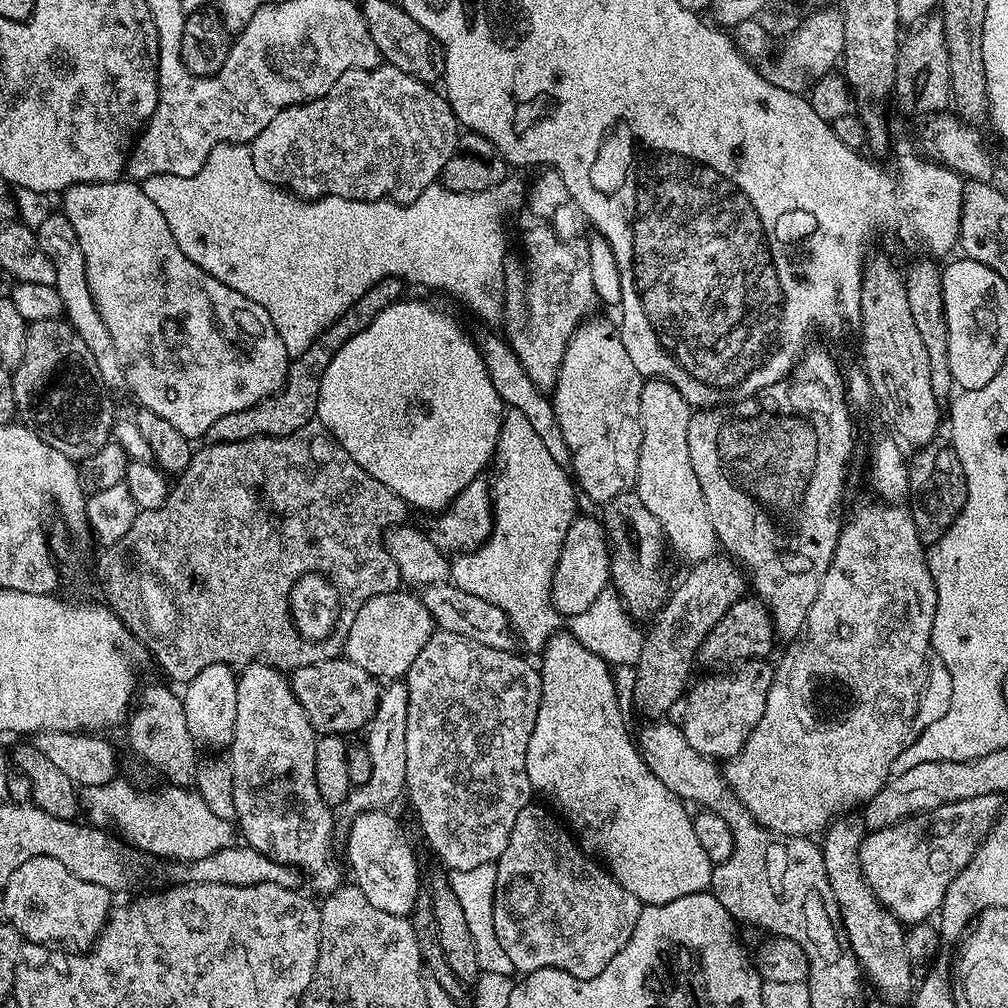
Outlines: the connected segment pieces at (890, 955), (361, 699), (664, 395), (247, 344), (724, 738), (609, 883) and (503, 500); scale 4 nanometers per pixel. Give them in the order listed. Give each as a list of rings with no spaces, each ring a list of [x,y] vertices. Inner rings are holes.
[[[840,818],[829,824],[820,844],[827,881],[830,882],[830,888],[838,902],[841,924],[856,960],[860,963],[861,971],[867,979],[869,976],[872,980],[881,998],[890,1004],[907,1005],[914,992],[914,975],[904,941],[906,928],[896,916],[886,911],[865,881],[860,862],[864,828],[857,821],[854,823],[846,820],[848,819]]]
[[[347,658],[314,662],[314,666],[291,669],[292,689],[310,718],[310,726],[320,736],[344,736],[367,729],[376,713],[381,681]]]
[[[645,379],[640,399],[640,421],[644,433],[634,491],[638,498],[642,498],[646,510],[658,518],[671,547],[673,544],[688,562],[697,562],[717,555],[718,541],[710,522],[710,510],[706,510],[706,498],[702,498],[702,486],[698,486],[694,466],[690,466],[687,434],[692,413],[686,398],[682,398],[670,382]]]
[[[128,178],[102,182],[101,184],[75,184],[62,193],[64,208],[63,216],[74,226],[74,234],[78,238],[78,246],[82,246],[82,258],[86,266],[86,278],[90,286],[90,294],[96,303],[98,314],[110,334],[114,338],[114,350],[118,350],[120,363],[124,365],[126,373],[126,385],[136,395],[137,405],[146,410],[154,410],[154,414],[159,414],[161,418],[166,418],[170,426],[174,426],[187,440],[196,442],[198,438],[207,437],[210,426],[222,418],[222,414],[234,414],[234,410],[246,410],[258,402],[265,400],[267,396],[272,396],[284,384],[288,376],[288,366],[290,357],[270,314],[258,302],[250,302],[246,294],[238,294],[226,282],[206,274],[202,266],[194,266],[186,254],[182,254],[182,246],[174,242],[174,234],[170,234],[170,226],[166,226],[166,218],[162,218],[158,206],[146,198],[143,187],[139,183]]]
[[[764,658],[745,660],[735,665],[734,670],[724,670],[721,676],[708,676],[691,685],[682,704],[682,727],[686,742],[690,742],[698,754],[709,760],[727,762],[743,750],[766,710],[766,694],[770,694],[774,671],[773,665],[768,663]]]
[[[529,802],[524,807],[522,814],[518,814],[518,818],[514,822],[514,830],[510,830],[510,842],[506,842],[506,850],[502,850],[500,859],[495,863],[494,930],[498,934],[498,942],[502,942],[502,950],[506,950],[506,954],[510,954],[510,962],[514,962],[517,973],[527,974],[547,968],[557,968],[566,974],[574,974],[574,978],[579,980],[589,980],[602,974],[602,970],[606,970],[606,966],[610,966],[610,958],[614,958],[614,954],[618,954],[618,950],[622,950],[622,946],[626,946],[626,942],[630,942],[630,934],[634,934],[634,926],[638,926],[642,905],[638,898],[634,898],[634,894],[630,894],[630,890],[626,890],[626,886],[622,886],[612,877],[612,873],[607,868],[597,863],[589,853],[580,847],[574,839],[573,833],[547,807],[544,808],[539,808],[536,802]]]
[[[508,408],[505,411],[500,427],[500,441],[496,444],[496,456],[498,464],[500,460],[500,473],[496,476],[496,484],[494,480],[491,485],[494,501],[492,533],[481,548],[459,553],[451,561],[450,580],[457,588],[466,590],[466,594],[474,594],[477,598],[486,598],[486,602],[494,602],[498,610],[508,615],[519,643],[521,640],[530,651],[539,653],[548,637],[558,628],[558,613],[552,606],[552,575],[556,569],[558,554],[562,550],[562,542],[566,538],[566,530],[570,530],[572,521],[578,515],[578,492],[565,465],[554,462],[532,423],[519,410]]]

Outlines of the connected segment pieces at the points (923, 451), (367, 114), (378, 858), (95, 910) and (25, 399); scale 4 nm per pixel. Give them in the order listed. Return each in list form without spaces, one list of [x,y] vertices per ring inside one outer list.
[[[937,438],[929,444],[917,447],[913,451],[916,453],[907,461],[907,499],[912,500],[910,511],[914,518],[914,526],[918,530],[918,538],[925,546],[938,542],[946,534],[946,530],[950,530],[950,526],[962,510],[966,494],[962,462],[958,462],[955,447],[947,439],[944,440]]]
[[[387,62],[381,63],[379,68],[346,70],[346,74],[342,74],[342,78],[338,78],[338,82],[334,82],[334,86],[325,96],[320,96],[308,104],[295,104],[292,108],[282,110],[273,118],[270,126],[266,126],[266,130],[262,130],[262,134],[258,134],[256,139],[251,141],[254,170],[258,170],[258,174],[262,174],[262,178],[266,182],[276,185],[277,188],[283,188],[284,191],[290,192],[302,200],[320,200],[323,196],[341,196],[351,200],[391,198],[397,202],[416,200],[422,194],[422,190],[426,190],[441,179],[446,162],[450,162],[450,158],[456,153],[456,146],[462,135],[462,128],[454,110],[448,105],[447,99],[439,91],[436,93],[436,90],[435,87],[415,80],[410,74],[398,70]]]
[[[388,810],[361,812],[351,821],[347,867],[356,887],[362,890],[362,894],[366,894],[366,899],[373,906],[378,906],[378,910],[386,910],[386,914],[408,916],[416,907],[416,899],[422,891],[422,876],[420,880],[416,852],[412,849],[403,826],[391,816],[392,814]]]
[[[35,856],[34,858],[30,858],[30,862],[22,862],[22,866],[18,866],[18,870],[14,870],[14,874],[10,874],[10,882],[3,885],[2,892],[4,892],[5,912],[3,912],[3,915],[27,943],[46,944],[49,946],[59,945],[59,947],[65,950],[87,950],[91,948],[96,943],[96,938],[99,936],[100,931],[104,929],[104,924],[114,907],[114,901],[112,901],[113,893],[109,889],[98,886],[94,882],[82,882],[82,878],[70,874],[70,870],[66,870],[66,866],[62,866],[62,862],[58,862],[53,856]]]
[[[67,319],[34,320],[27,327],[25,356],[12,372],[16,416],[46,446],[83,462],[109,443],[113,435],[111,391],[100,376],[90,346],[82,342]]]

